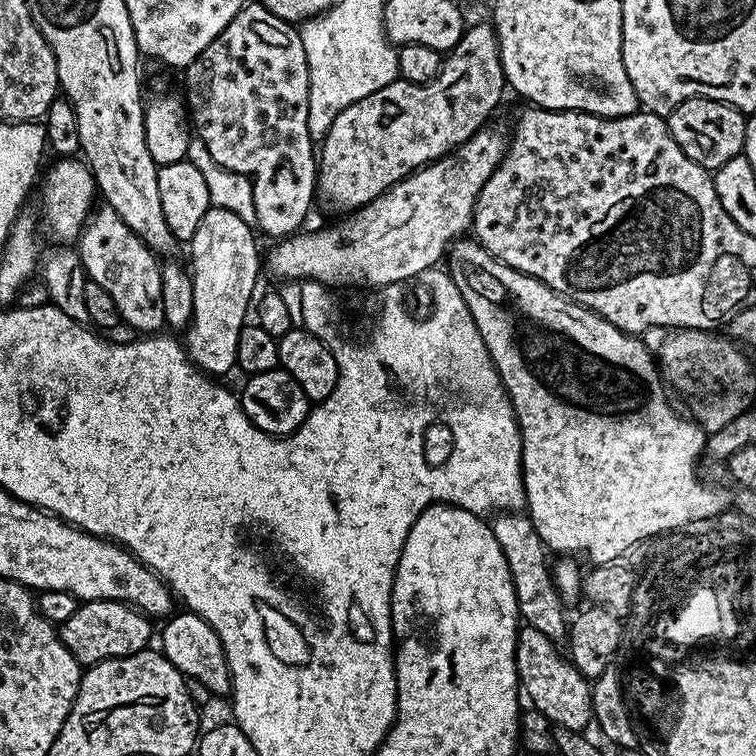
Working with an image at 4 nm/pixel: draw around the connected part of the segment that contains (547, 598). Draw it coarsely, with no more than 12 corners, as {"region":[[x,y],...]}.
{"region":[[517,510],[490,523],[523,623],[563,641],[549,549]]}

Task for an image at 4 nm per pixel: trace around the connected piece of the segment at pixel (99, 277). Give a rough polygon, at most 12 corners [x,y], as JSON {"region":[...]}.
{"region":[[100,206],[80,233],[89,280],[125,325],[165,327],[157,253]]}

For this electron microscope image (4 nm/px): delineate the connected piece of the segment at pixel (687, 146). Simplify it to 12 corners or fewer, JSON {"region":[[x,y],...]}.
{"region":[[690,98],[666,119],[698,166],[743,153],[746,116]]}

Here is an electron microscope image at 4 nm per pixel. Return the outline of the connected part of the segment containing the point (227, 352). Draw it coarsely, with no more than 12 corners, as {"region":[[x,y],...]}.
{"region":[[209,207],[190,241],[186,355],[216,378],[262,272],[253,225]]}

